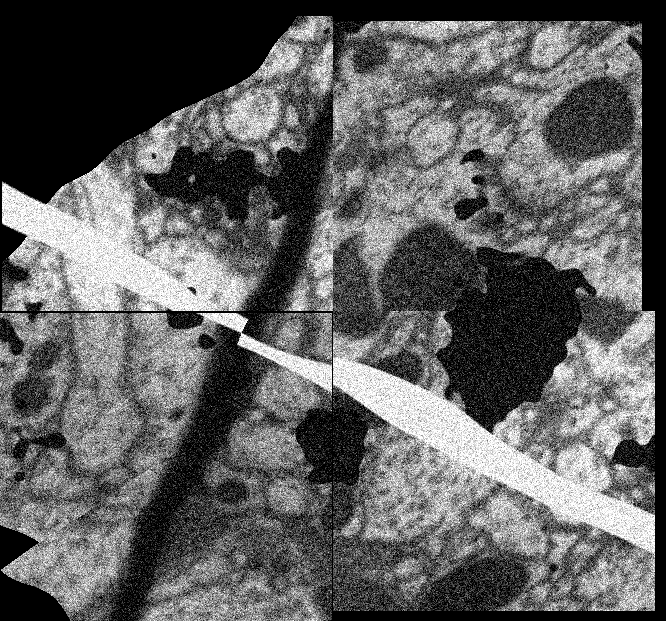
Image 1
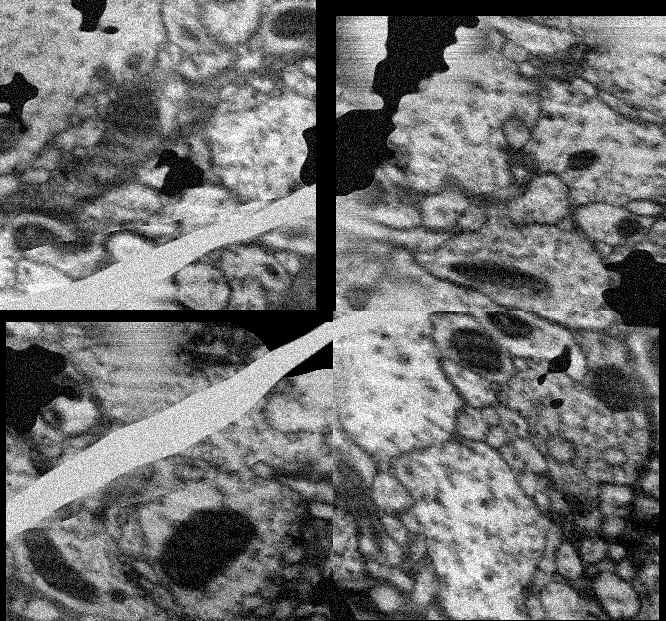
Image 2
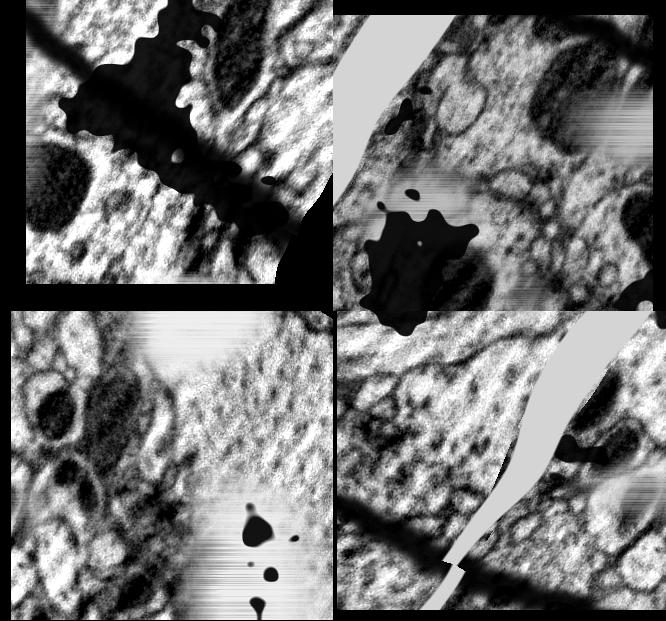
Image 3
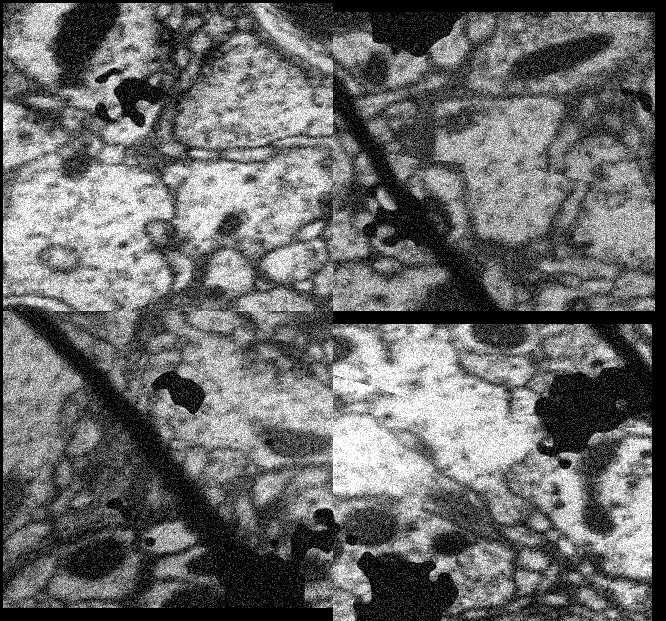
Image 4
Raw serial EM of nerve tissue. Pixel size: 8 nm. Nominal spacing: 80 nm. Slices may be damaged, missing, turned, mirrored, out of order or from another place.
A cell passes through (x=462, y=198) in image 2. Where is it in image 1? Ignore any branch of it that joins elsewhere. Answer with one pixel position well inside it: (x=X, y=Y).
(x=431, y=136)

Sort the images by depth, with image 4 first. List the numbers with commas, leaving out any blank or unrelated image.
4, 2, 3, 1

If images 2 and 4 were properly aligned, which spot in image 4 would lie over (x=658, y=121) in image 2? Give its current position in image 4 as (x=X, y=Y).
(x=278, y=140)

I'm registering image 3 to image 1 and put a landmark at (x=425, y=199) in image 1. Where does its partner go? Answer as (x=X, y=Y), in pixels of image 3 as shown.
(x=501, y=124)

